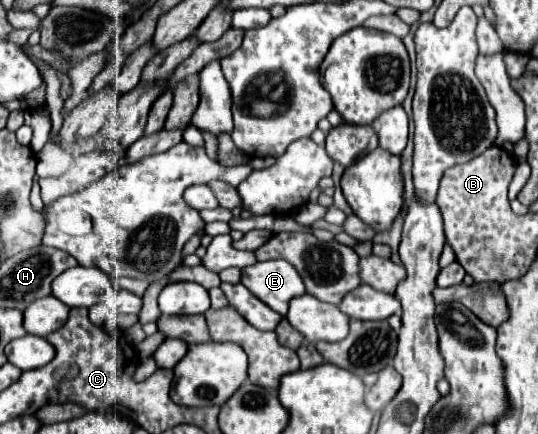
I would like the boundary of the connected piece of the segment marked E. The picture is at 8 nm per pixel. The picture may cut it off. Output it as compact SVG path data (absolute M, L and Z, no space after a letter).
M285 259L255 263L241 271L241 283L279 315L287 313L293 297L305 293L301 275Z

